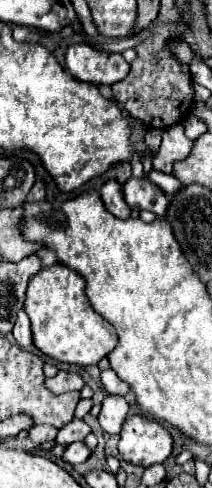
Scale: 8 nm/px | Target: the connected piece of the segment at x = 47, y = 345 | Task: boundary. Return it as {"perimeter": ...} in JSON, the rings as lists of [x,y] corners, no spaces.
{"perimeter":[[[52,265],[30,279],[24,309],[32,321],[32,343],[38,351],[60,363],[74,363],[80,367],[96,365],[118,343],[114,327],[104,321],[92,307],[84,293],[86,281],[80,273],[66,265]]]}

